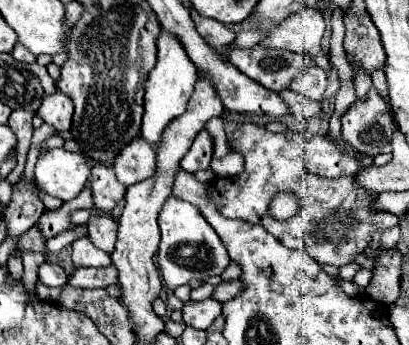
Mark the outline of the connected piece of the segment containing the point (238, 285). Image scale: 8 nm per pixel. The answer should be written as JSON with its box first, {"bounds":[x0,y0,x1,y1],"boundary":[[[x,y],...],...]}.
{"bounds":[213,280,243,302],"boundary":[[[227,280],[227,282],[221,282],[221,284],[215,288],[213,298],[219,300],[219,302],[229,302],[229,300],[235,298],[241,290],[243,290],[243,282],[241,282],[241,280]]]}

